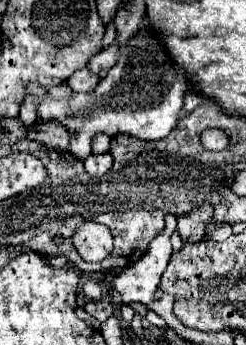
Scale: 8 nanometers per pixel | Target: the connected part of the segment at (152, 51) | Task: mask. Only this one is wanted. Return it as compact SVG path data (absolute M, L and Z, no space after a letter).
M145 20L143 28L129 38L121 48L119 62L99 82L93 94L73 94L69 100L45 98L39 104L39 120L59 120L69 128L71 146L69 152L79 160L85 160L91 152L91 138L97 132L115 136L119 132L137 136L141 140L161 140L175 126L183 112L183 96L187 92L187 74L177 68L169 56L155 26Z

